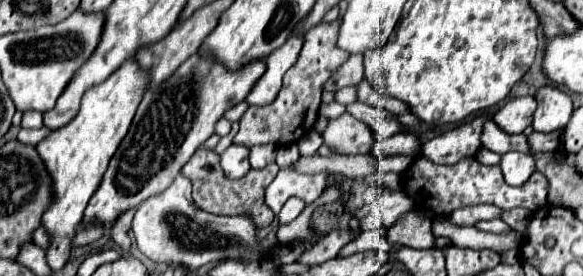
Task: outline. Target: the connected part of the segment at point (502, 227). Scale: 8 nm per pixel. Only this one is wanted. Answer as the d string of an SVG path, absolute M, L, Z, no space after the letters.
M499 218L489 220L489 222L477 222L475 228L483 230L483 232L491 232L491 234L499 234L499 232L507 232L509 230L509 226L503 220L499 220Z

